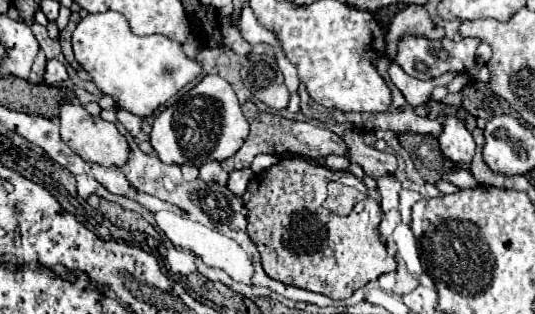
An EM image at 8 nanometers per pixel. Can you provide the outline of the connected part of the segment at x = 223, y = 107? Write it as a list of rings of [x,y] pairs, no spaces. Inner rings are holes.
[[[207,75],[203,81],[199,81],[195,87],[191,87],[187,93],[183,93],[177,103],[163,109],[163,113],[153,121],[149,141],[163,163],[201,167],[209,161],[223,161],[223,159],[235,155],[241,149],[241,145],[245,143],[247,135],[249,135],[249,123],[247,123],[245,115],[241,113],[241,105],[237,101],[233,87],[219,75]]]

